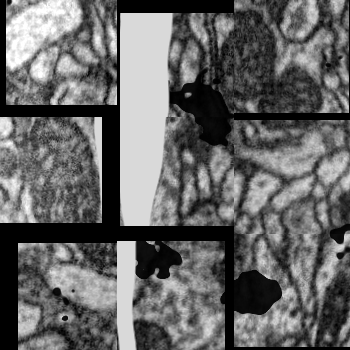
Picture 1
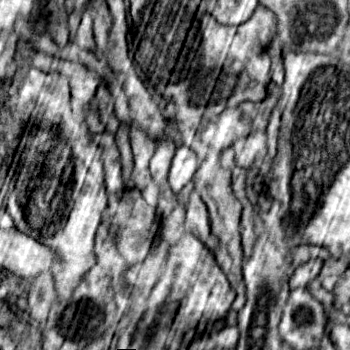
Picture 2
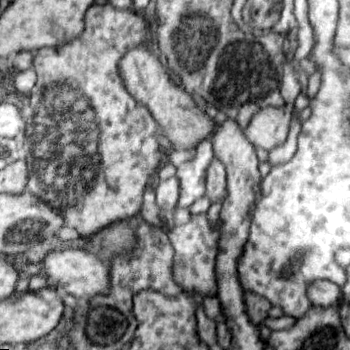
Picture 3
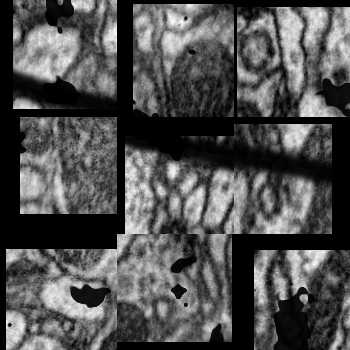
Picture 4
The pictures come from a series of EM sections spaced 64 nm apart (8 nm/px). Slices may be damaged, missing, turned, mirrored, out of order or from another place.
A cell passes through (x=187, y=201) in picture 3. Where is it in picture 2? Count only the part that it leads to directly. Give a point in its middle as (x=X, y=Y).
(x=184, y=167)

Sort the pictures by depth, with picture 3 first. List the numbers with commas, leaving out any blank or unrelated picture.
3, 4, 1, 2

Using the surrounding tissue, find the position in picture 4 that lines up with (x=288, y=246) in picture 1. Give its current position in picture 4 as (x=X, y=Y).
(x=264, y=266)

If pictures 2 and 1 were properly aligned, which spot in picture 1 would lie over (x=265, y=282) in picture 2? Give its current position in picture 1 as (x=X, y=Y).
(x=334, y=299)

